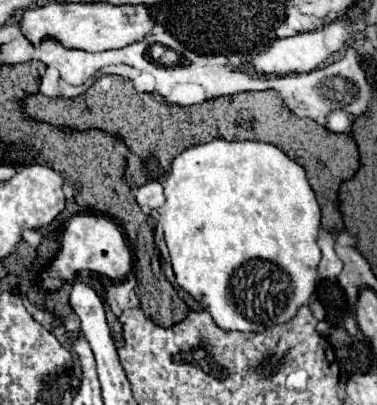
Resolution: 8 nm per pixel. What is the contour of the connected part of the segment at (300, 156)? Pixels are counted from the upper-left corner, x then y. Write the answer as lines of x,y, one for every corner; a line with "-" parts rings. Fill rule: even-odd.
103,75
97,79
85,95
75,99
55,97
49,99
41,93
29,95
23,103
25,115
55,127
69,127
77,131
101,129
113,137
119,137
131,151
151,151
159,165
169,171
171,161
185,149
213,139
225,141
263,141
279,147
289,159
303,165
309,185
317,193
321,205
321,225
333,237
343,231
343,219
337,211
337,191
343,179
351,179
359,169
359,151
347,133
331,133
311,119
295,117
275,91
249,91
229,97
217,97
199,105
181,107
157,101
151,93
137,93
129,79
119,75

